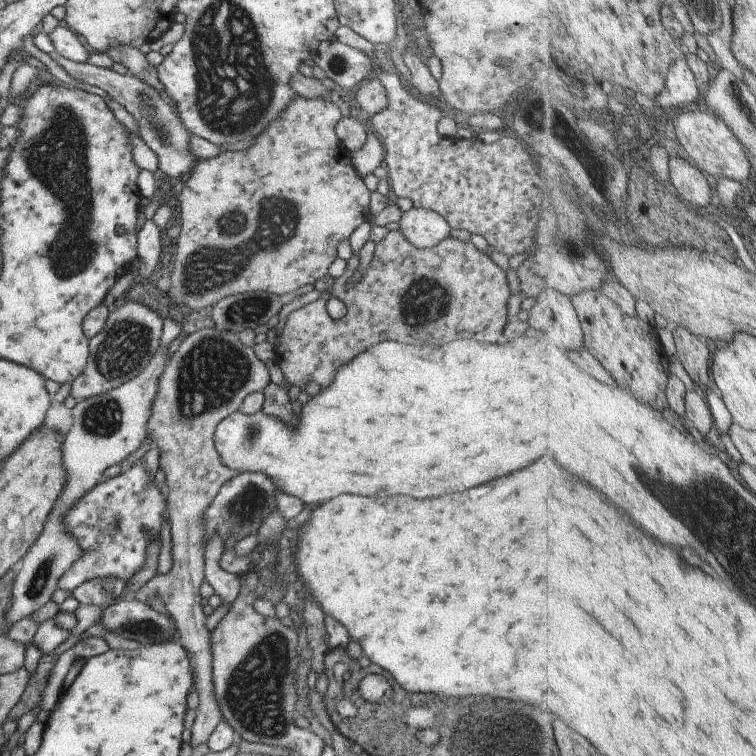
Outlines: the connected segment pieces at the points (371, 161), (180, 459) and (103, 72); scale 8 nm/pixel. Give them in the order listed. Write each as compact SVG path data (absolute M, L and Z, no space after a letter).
M356 120L361 126L365 126L366 141L362 147L350 151L350 159L354 171L363 178L365 175L373 172L377 167L382 166L383 147L375 134L375 131L366 128L365 121Z
M203 327L187 335L168 358L150 402L146 436L151 438L152 447L159 450L158 468L167 487L172 565L168 574L153 575L131 597L146 605L151 600L161 600L175 624L178 641L190 656L199 701L190 728L188 744L191 747L205 743L215 725L223 720L212 697L210 632L203 625L205 616L199 605L199 584L204 580L202 516L219 487L239 471L228 469L222 463L214 447L213 434L219 422L234 413L248 394L262 391L269 383L267 368L253 353L253 344L242 344L237 335L228 330Z
M52 54L53 59L61 65L67 74L72 78L81 78L83 84L89 84L93 88L103 90L118 102L139 124L139 132L141 133L141 140L148 146L149 150L157 155L158 170L165 173L165 178L181 178L186 177L191 170L194 162L197 160L191 156L187 148L188 131L178 119L178 116L171 111L167 102L164 102L159 94L144 83L141 79L132 77L131 75L121 75L115 73L112 69L103 67L96 67L94 65L76 63L63 57Z

